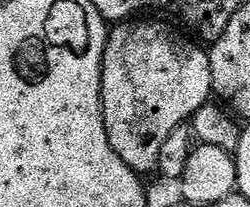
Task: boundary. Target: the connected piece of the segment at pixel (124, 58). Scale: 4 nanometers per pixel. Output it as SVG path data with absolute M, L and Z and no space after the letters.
M130 19L114 24L109 30L101 68L101 106L107 139L111 139L111 147L115 147L119 159L139 175L156 170L159 151L163 143L167 143L167 135L192 119L213 93L208 52L201 50L196 40L180 37L175 30L157 21L160 20Z

